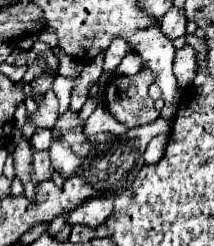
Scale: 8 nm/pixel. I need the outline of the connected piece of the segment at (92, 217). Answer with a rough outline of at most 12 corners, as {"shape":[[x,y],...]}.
{"shape":[[112,199],[86,201],[66,217],[72,225],[98,227],[114,213]]}

